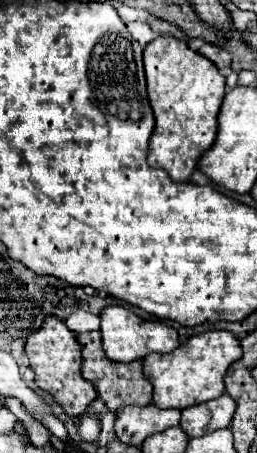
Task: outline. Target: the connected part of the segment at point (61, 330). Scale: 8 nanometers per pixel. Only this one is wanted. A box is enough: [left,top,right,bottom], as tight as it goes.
[25,316,97,416]

